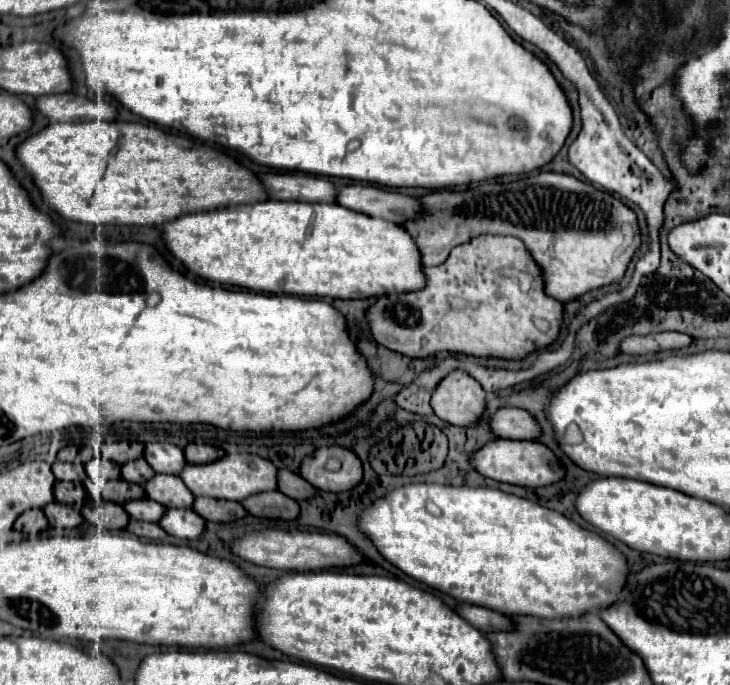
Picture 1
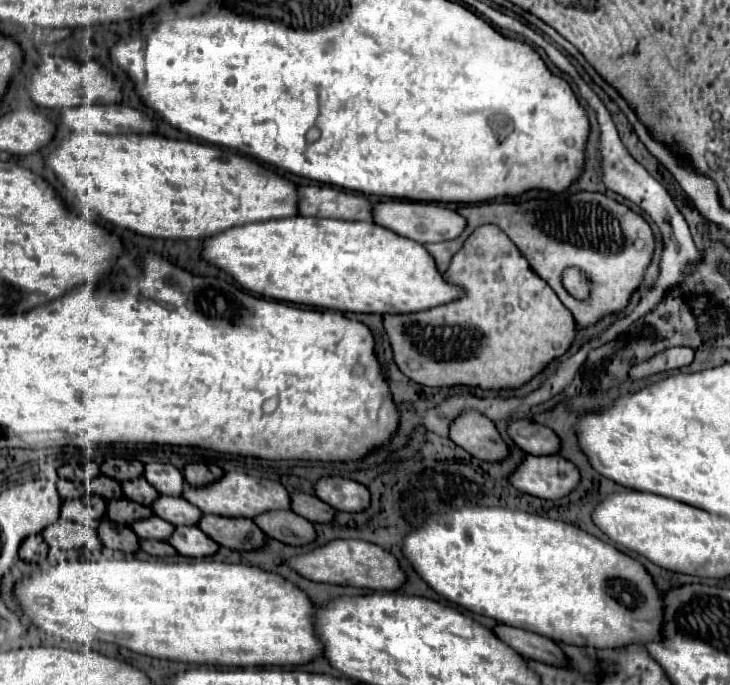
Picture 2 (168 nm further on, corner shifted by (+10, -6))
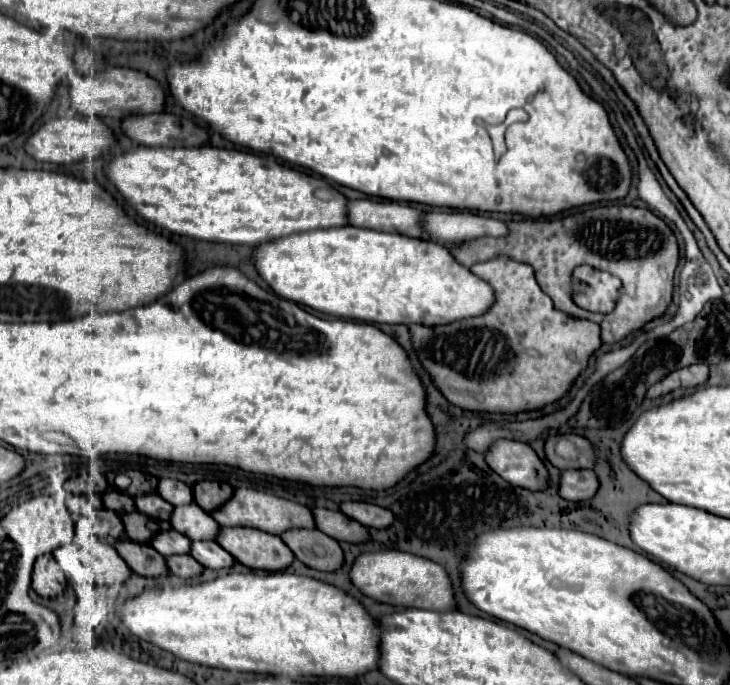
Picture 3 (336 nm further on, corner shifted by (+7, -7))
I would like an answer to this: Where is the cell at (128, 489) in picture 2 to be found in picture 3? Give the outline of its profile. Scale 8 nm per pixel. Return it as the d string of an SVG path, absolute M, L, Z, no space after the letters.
M152 494L152 496L136 496L134 498L136 502L136 508L138 512L142 514L148 514L150 518L158 518L158 520L168 520L170 514L172 514L172 506L162 500L158 494Z

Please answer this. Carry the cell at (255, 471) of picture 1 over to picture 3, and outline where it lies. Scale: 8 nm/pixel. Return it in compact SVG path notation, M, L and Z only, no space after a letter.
M238 488L234 492L234 496L220 510L212 512L212 518L220 526L246 526L246 528L266 530L268 534L276 534L276 536L280 536L280 534L284 534L284 530L292 530L292 528L316 528L310 508L284 500L284 498L278 498L268 492L252 490L252 488Z

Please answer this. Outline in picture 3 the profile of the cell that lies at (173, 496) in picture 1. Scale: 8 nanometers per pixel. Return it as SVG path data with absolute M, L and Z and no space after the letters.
M196 502L176 506L170 516L170 524L190 540L216 540L216 534L220 534L218 522L196 506Z

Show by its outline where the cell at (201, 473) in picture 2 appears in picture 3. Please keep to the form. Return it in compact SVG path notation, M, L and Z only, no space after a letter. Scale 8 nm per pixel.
M204 480L194 486L194 502L208 514L216 510L216 506L224 506L228 498L232 498L232 488L228 484Z

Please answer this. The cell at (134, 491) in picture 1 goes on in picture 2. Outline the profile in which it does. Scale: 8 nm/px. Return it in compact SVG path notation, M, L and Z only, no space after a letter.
M121 497L121 501L107 501L107 517L121 525L131 525L137 519L151 517L153 511L145 505L139 505L127 497Z

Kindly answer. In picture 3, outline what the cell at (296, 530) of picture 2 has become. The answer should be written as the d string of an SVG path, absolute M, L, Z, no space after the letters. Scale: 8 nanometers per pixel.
M316 528L288 530L282 534L282 540L288 544L288 548L294 552L298 560L302 560L306 566L314 570L336 572L344 564L344 552L340 544Z

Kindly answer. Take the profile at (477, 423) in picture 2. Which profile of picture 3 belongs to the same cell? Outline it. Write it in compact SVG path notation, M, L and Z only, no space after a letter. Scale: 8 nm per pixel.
M498 440L486 454L488 466L512 486L526 490L544 490L548 486L548 470L538 454L524 442Z

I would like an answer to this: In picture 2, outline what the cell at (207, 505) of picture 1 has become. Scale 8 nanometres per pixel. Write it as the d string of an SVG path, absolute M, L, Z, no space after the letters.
M201 515L197 527L215 543L229 549L257 549L265 543L265 533L253 523L253 519L245 517L235 519L221 515Z

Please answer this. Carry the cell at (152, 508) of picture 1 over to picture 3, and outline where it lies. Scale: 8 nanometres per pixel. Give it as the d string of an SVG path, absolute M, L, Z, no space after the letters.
M168 530L168 532L160 532L156 538L152 538L150 542L162 556L168 554L190 554L190 540L186 536L182 536L176 530Z

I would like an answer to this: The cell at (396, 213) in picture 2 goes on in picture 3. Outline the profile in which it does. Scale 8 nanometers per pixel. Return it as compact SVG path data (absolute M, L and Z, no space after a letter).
M430 212L424 216L424 230L438 242L454 242L454 240L462 242L482 236L500 238L508 234L508 226L504 222L478 216L472 212L452 212L452 214Z

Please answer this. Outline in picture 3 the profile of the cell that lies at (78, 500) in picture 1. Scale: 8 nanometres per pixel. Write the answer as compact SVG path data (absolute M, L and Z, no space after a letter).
M104 508L98 512L98 522L94 526L94 534L100 538L120 540L120 538L124 538L124 524L118 514L112 514L112 510Z

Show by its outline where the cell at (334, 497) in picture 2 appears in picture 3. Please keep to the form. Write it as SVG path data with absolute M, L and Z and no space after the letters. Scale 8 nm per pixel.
M344 502L340 510L352 520L368 526L368 528L388 528L394 524L394 514L386 508L366 502Z

